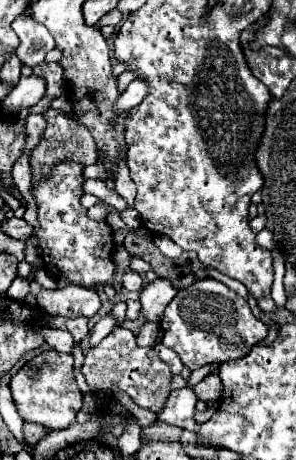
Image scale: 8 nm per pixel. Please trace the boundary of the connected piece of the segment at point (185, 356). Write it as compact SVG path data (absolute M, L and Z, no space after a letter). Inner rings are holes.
M204 278L180 290L166 306L160 328L162 344L172 348L192 372L202 366L220 366L228 360L244 358L268 334L268 326L250 312L248 302L214 278Z

